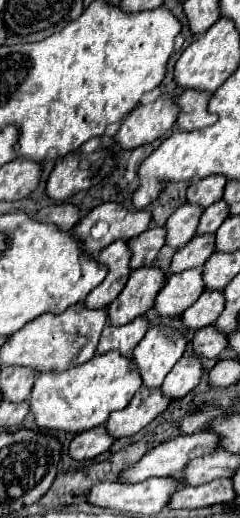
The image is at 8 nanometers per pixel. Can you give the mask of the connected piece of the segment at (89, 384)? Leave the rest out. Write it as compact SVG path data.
M119 352L97 354L91 362L83 366L75 366L67 372L49 372L37 374L31 396L27 400L31 414L35 416L35 424L39 430L67 432L79 434L85 430L93 430L103 426L111 412L123 410L133 394L141 388L141 378L135 368L131 370L131 360L121 356Z

